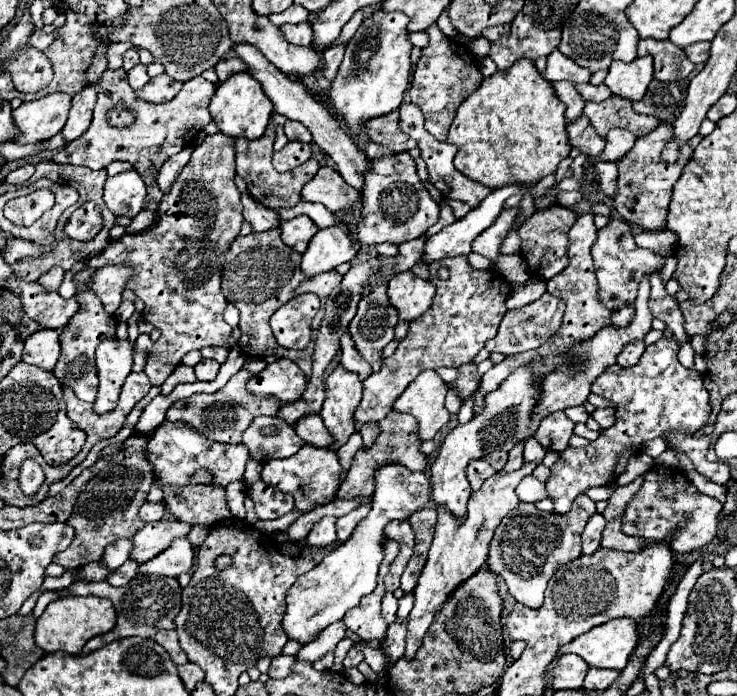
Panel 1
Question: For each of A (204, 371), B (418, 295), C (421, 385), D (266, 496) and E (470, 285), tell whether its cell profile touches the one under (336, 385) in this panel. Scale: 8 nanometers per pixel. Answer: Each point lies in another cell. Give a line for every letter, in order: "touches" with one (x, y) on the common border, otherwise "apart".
A: apart
B: apart
C: apart
D: apart
E: touches (357, 406)

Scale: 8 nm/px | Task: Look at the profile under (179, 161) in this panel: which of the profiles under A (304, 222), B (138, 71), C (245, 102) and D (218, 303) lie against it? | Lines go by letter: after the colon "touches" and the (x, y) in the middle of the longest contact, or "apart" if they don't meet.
A: apart
B: apart
C: apart
D: touches (180, 171)

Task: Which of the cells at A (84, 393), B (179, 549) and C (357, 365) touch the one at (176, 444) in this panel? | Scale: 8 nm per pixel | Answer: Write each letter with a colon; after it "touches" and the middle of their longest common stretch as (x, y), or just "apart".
A: apart
B: apart
C: apart

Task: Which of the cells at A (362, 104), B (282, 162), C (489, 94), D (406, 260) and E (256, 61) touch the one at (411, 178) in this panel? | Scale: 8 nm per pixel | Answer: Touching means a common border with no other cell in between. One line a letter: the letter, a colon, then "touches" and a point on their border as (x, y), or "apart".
A: apart
B: apart
C: apart
D: touches (412, 239)
E: touches (363, 175)

